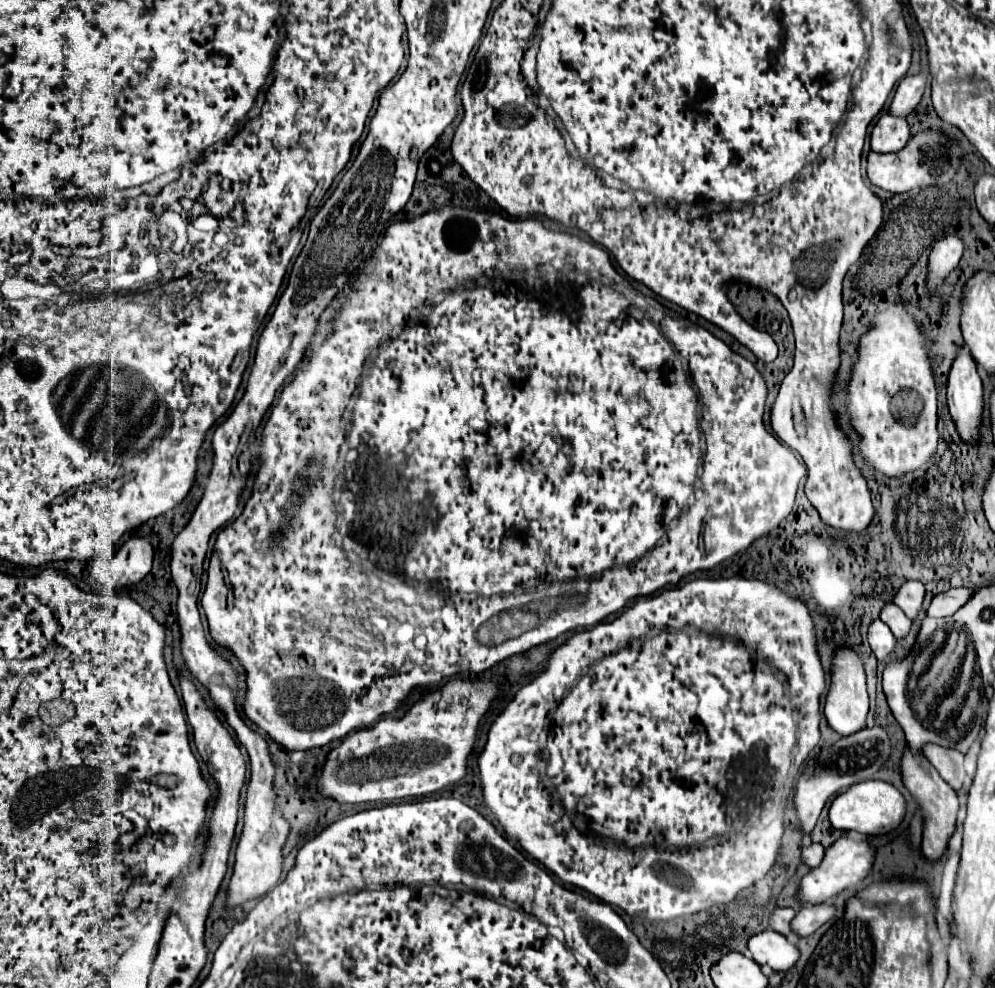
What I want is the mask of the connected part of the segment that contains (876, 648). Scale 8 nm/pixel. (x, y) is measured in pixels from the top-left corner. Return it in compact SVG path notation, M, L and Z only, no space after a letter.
M881 619L871 623L867 637L869 637L869 645L871 645L873 653L877 655L877 659L885 659L887 655L891 655L895 649L895 643L897 643L891 629Z

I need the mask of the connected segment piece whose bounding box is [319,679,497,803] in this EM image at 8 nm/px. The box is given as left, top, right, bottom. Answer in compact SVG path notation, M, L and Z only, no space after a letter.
M455 679L413 703L401 719L379 719L373 727L351 733L327 755L319 791L339 803L393 801L429 795L463 779L479 719L495 695L493 681Z

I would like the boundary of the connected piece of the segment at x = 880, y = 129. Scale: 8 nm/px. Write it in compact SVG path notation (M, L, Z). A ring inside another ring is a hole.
M885 113L871 131L871 151L893 153L905 147L911 131L905 117Z

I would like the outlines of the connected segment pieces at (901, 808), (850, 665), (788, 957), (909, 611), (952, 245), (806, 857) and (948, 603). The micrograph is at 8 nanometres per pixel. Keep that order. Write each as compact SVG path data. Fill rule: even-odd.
M863 781L855 787L849 787L847 793L841 793L829 809L829 821L835 829L859 831L863 835L883 835L897 829L907 813L907 803L897 787L885 781Z
M851 649L835 651L833 667L831 667L831 687L825 701L825 717L829 725L841 735L849 737L865 727L865 719L869 713L869 699L867 699L867 685L865 685L865 671L863 663Z
M777 931L753 935L747 943L747 949L759 965L769 965L773 971L789 971L801 957L799 949Z
M907 581L899 593L895 595L893 603L911 619L915 621L919 611L921 611L921 605L923 605L923 599L925 599L925 587L923 583L919 581Z
M945 235L933 245L929 253L929 279L927 279L929 293L937 291L945 275L957 267L959 259L963 257L963 249L965 249L963 241L957 235Z
M809 843L803 847L803 863L807 863L809 867L819 867L825 855L825 847L819 843Z
M957 587L957 589L949 589L945 593L935 595L935 599L931 601L929 609L927 609L927 617L951 617L955 615L955 611L959 611L979 589L973 587Z

